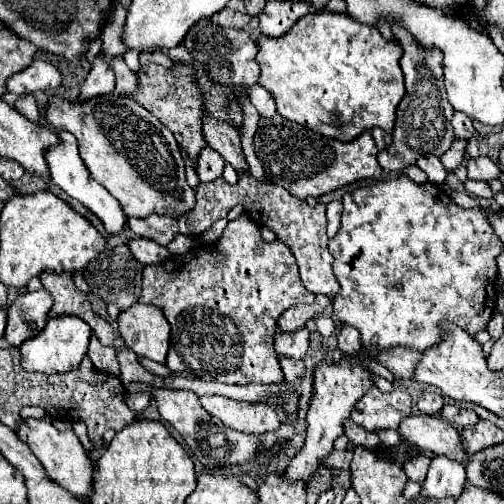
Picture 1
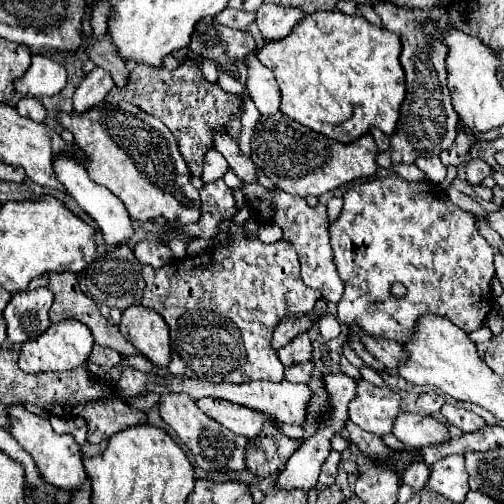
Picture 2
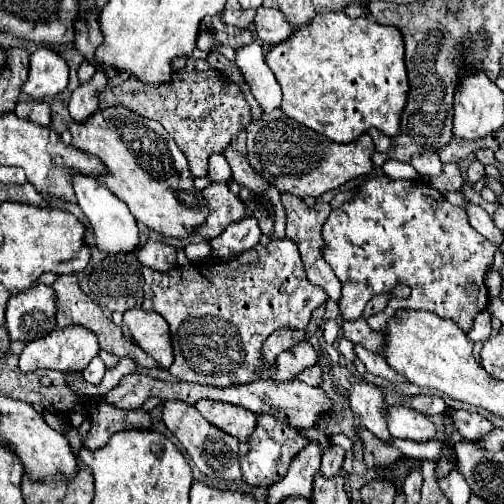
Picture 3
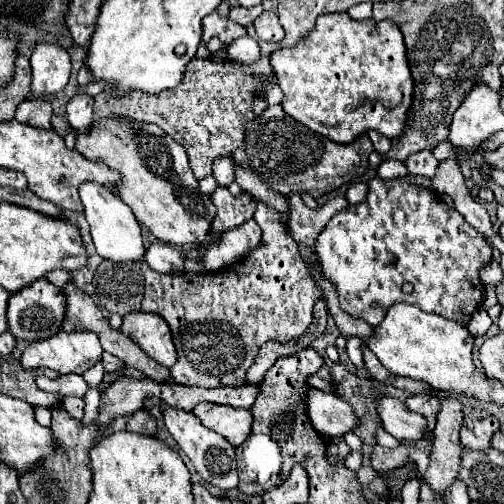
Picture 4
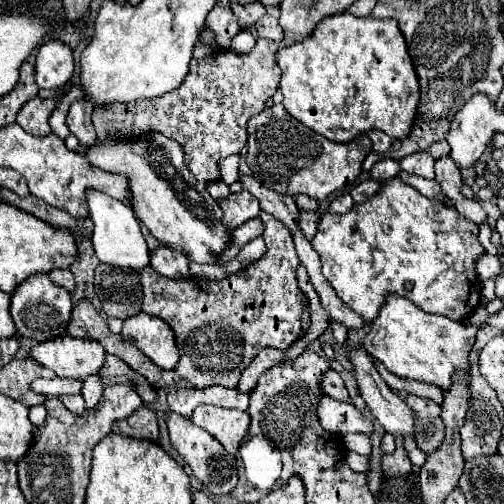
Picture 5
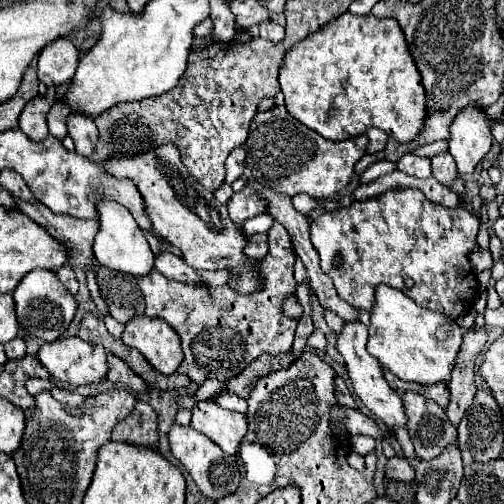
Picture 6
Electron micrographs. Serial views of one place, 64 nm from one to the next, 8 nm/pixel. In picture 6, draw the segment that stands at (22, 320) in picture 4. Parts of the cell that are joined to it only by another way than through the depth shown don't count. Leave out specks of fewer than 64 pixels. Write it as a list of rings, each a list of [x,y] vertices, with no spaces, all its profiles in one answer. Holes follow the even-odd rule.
[[[32,270],[28,276],[24,276],[24,280],[18,284],[12,296],[16,302],[16,318],[20,328],[28,336],[42,338],[44,342],[54,342],[66,332],[78,306],[74,296],[64,288],[58,276],[50,270]]]

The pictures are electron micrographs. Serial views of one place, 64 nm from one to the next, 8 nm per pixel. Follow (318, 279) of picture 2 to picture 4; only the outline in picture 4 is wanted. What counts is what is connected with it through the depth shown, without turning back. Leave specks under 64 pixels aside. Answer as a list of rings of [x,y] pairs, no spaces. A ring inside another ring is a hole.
[[[288,196],[288,204],[290,204],[290,208],[288,208],[288,224],[286,224],[288,232],[298,244],[312,250],[312,256],[316,260],[314,270],[322,272],[320,260],[316,256],[316,248],[314,248],[316,240],[318,240],[318,234],[322,232],[324,224],[332,218],[332,214],[346,208],[348,202],[346,202],[346,198],[336,196],[336,198],[328,200],[326,204],[322,204],[318,208],[308,208],[302,202],[300,196]]]

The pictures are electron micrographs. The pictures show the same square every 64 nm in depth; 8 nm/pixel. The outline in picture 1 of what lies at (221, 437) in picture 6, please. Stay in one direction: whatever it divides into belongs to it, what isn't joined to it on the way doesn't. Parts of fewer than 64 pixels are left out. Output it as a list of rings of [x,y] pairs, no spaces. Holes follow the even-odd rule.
[[[202,396],[200,402],[212,416],[220,418],[232,430],[262,434],[280,428],[280,420],[270,404],[244,404],[240,400],[228,400],[226,396]]]

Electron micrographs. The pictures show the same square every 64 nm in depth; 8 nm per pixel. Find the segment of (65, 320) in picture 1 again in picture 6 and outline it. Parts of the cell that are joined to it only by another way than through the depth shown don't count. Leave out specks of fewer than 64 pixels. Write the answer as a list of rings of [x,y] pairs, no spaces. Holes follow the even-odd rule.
[[[76,336],[54,340],[38,350],[38,360],[60,382],[70,386],[96,384],[106,378],[106,350]]]

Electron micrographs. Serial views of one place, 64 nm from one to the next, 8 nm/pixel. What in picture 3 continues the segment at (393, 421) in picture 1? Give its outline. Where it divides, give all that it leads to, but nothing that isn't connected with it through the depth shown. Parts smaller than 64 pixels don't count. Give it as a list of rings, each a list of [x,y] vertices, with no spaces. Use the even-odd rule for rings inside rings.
[[[358,382],[350,390],[350,408],[352,414],[360,420],[360,424],[376,434],[380,440],[390,440],[388,424],[386,424],[386,414],[390,404],[386,402],[384,392],[370,382]]]

